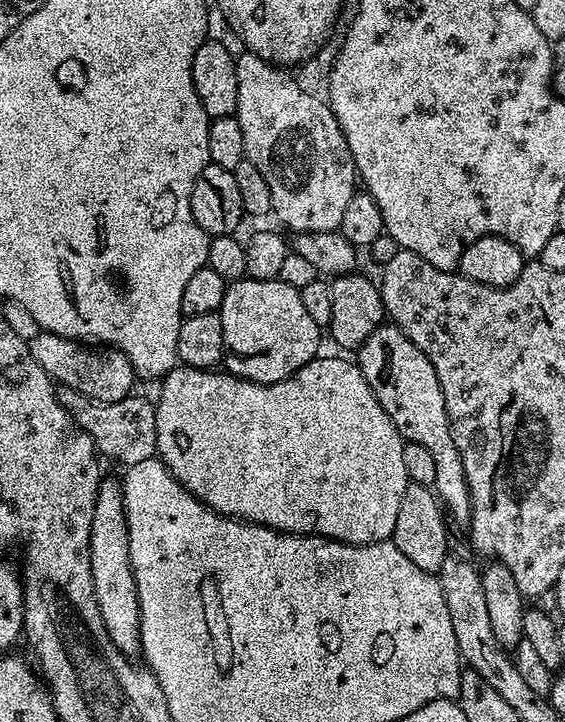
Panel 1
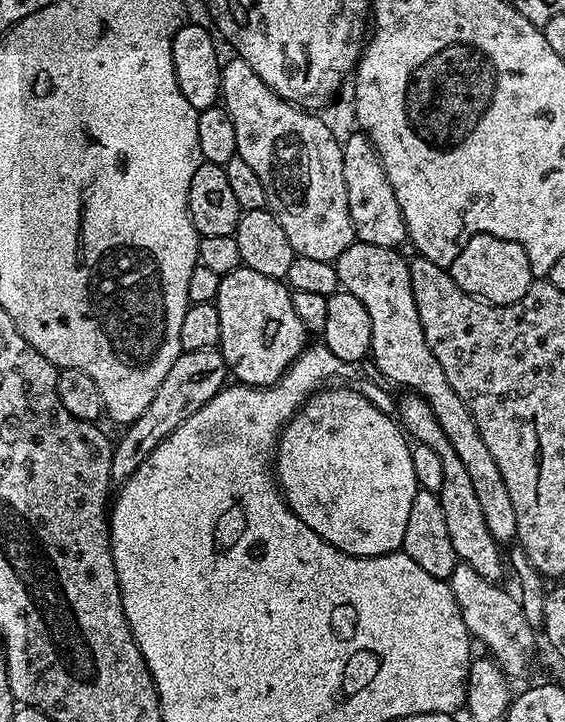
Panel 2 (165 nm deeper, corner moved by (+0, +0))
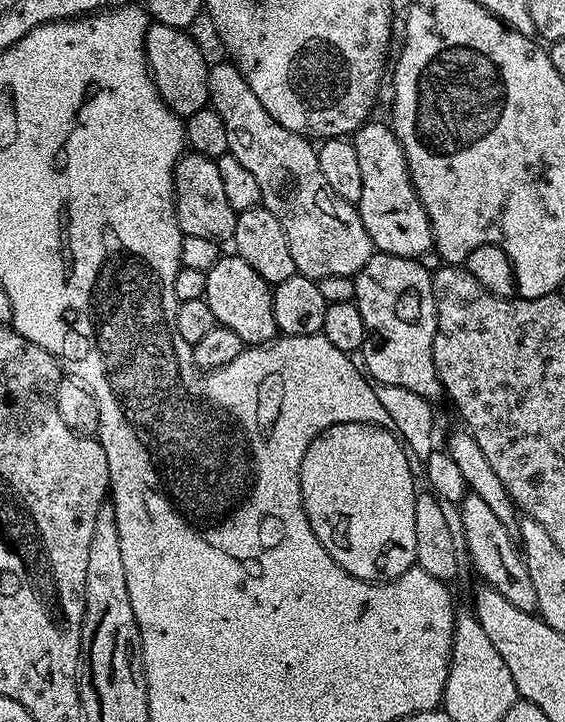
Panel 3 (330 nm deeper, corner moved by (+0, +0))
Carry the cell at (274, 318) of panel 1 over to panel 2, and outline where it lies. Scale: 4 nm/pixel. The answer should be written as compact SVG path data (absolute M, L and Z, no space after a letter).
M241 266L220 278L214 303L222 322L218 350L228 363L229 373L237 376L239 383L266 388L278 382L304 351L306 333L302 318L298 318L294 310L292 292L284 280L266 278L266 274L258 274L258 270Z

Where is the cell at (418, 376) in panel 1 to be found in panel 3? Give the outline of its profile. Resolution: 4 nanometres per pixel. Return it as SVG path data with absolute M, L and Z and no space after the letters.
M469 492L460 501L458 511L460 511L458 528L469 550L471 567L476 567L484 579L481 581L487 587L498 590L498 594L502 594L506 602L518 606L518 610L535 613L538 594L534 594L534 581L530 579L530 570L526 566L521 549L514 543L513 533L508 532L506 526L502 526L502 522L498 522L498 517L491 512L489 504L473 492Z

